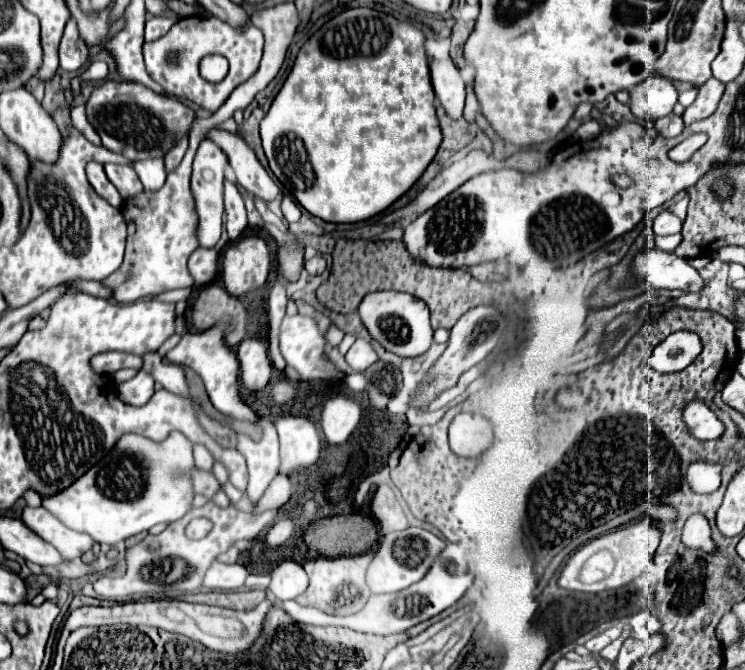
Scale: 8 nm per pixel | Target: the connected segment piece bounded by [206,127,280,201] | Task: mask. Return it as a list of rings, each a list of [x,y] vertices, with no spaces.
[[[214,127],[212,131],[208,131],[206,139],[212,139],[226,153],[228,163],[236,175],[236,181],[248,193],[264,201],[272,201],[280,193],[276,183],[270,179],[266,169],[256,159],[254,151],[248,147],[248,143],[240,135]]]

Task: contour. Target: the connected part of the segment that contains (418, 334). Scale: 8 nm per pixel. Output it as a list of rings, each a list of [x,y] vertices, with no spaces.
[[[376,291],[368,293],[358,305],[358,315],[366,325],[372,339],[376,339],[384,349],[402,355],[416,357],[432,345],[432,327],[430,313],[422,299],[402,293],[402,291]]]

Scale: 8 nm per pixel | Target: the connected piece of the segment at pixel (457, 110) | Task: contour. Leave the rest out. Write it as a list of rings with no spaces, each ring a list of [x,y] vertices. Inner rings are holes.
[[[430,59],[430,73],[432,73],[432,85],[436,91],[438,101],[444,105],[446,113],[454,119],[462,117],[464,111],[464,97],[466,97],[466,89],[464,89],[464,79],[458,73],[458,67],[454,65],[454,61],[448,59]]]

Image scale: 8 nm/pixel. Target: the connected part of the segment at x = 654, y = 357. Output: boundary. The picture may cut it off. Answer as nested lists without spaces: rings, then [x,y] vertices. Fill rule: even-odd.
[[[676,331],[658,343],[648,355],[648,365],[658,373],[676,373],[686,369],[702,351],[702,343],[690,331]]]

